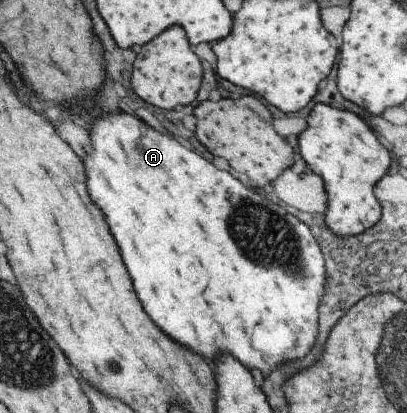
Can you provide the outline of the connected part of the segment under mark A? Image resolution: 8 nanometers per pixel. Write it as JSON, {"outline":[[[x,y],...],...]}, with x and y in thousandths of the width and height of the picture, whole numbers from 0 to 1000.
{"outline":[[[285,274],[256,288],[236,288],[226,298],[226,317],[221,317],[221,351],[226,351],[226,370],[206,385],[206,404],[211,404],[211,458],[221,482],[231,487],[231,496],[241,496],[241,506],[256,516],[260,540],[270,550],[270,564],[295,603],[300,617],[300,637],[319,666],[324,695],[334,705],[334,719],[344,724],[344,738],[354,743],[359,763],[432,831],[442,831],[447,840],[457,840],[472,855],[496,860],[501,869],[531,869],[545,855],[565,855],[570,869],[580,869],[585,879],[595,879],[609,898],[634,893],[644,908],[654,898],[668,898],[678,889],[688,889],[693,879],[722,874],[722,869],[742,869],[757,845],[771,835],[776,806],[781,806],[781,787],[776,787],[776,743],[784,743],[786,722],[799,702],[799,637],[791,627],[781,588],[757,557],[757,547],[703,516],[688,501],[688,494],[673,494],[651,477],[609,458],[565,426],[555,414],[536,414],[531,404],[521,404],[506,385],[486,380],[477,366],[462,366],[457,356],[447,356],[437,341],[428,341],[413,327],[398,327],[388,317],[378,317],[373,308],[359,312],[354,298],[334,293],[329,283],[305,274]]]}

